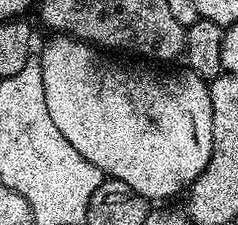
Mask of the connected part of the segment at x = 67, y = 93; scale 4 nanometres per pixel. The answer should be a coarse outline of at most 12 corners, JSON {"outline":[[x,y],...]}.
{"outline":[[56,34],[38,59],[62,138],[149,202],[206,170],[212,111]]}

